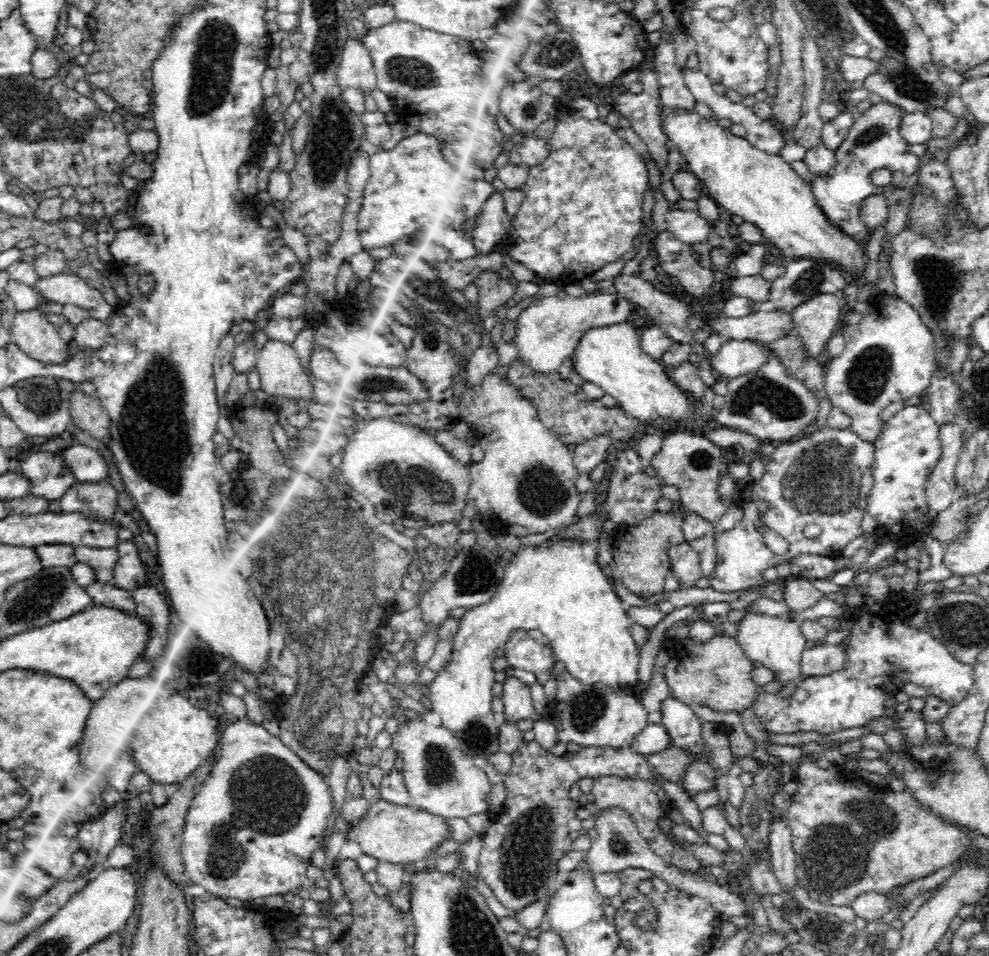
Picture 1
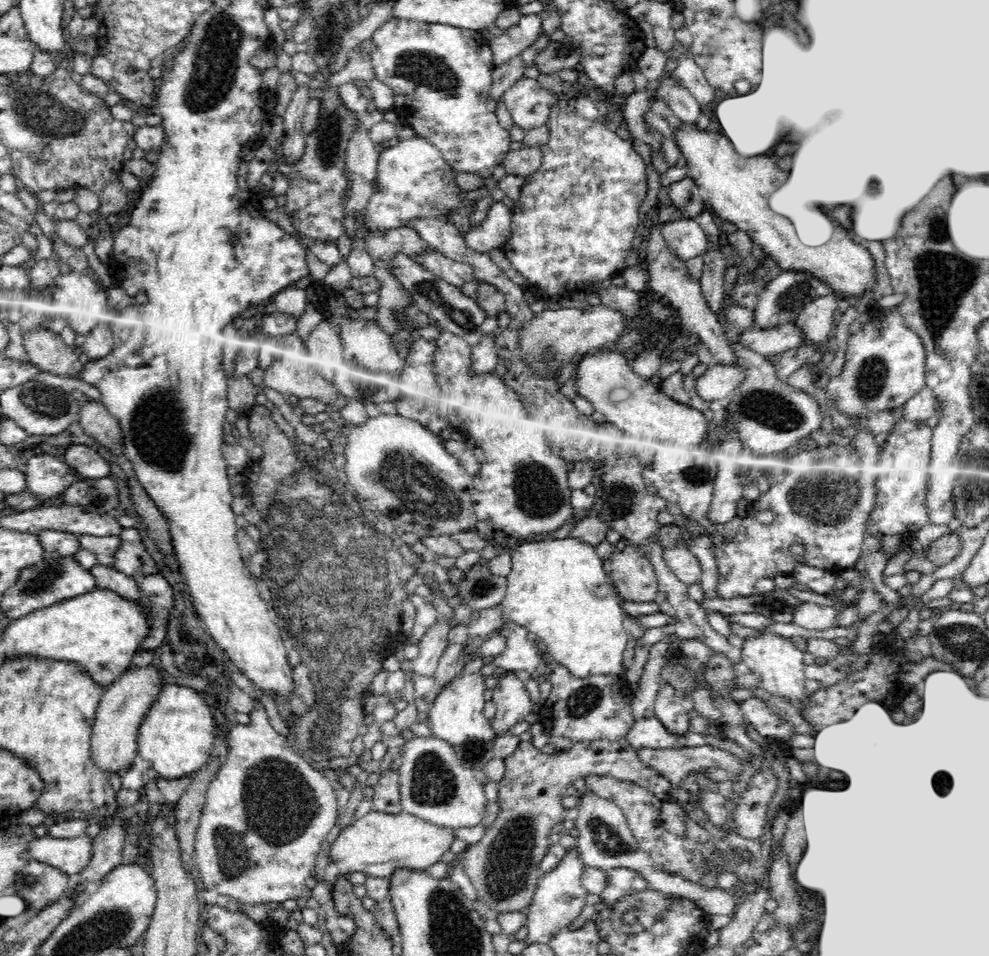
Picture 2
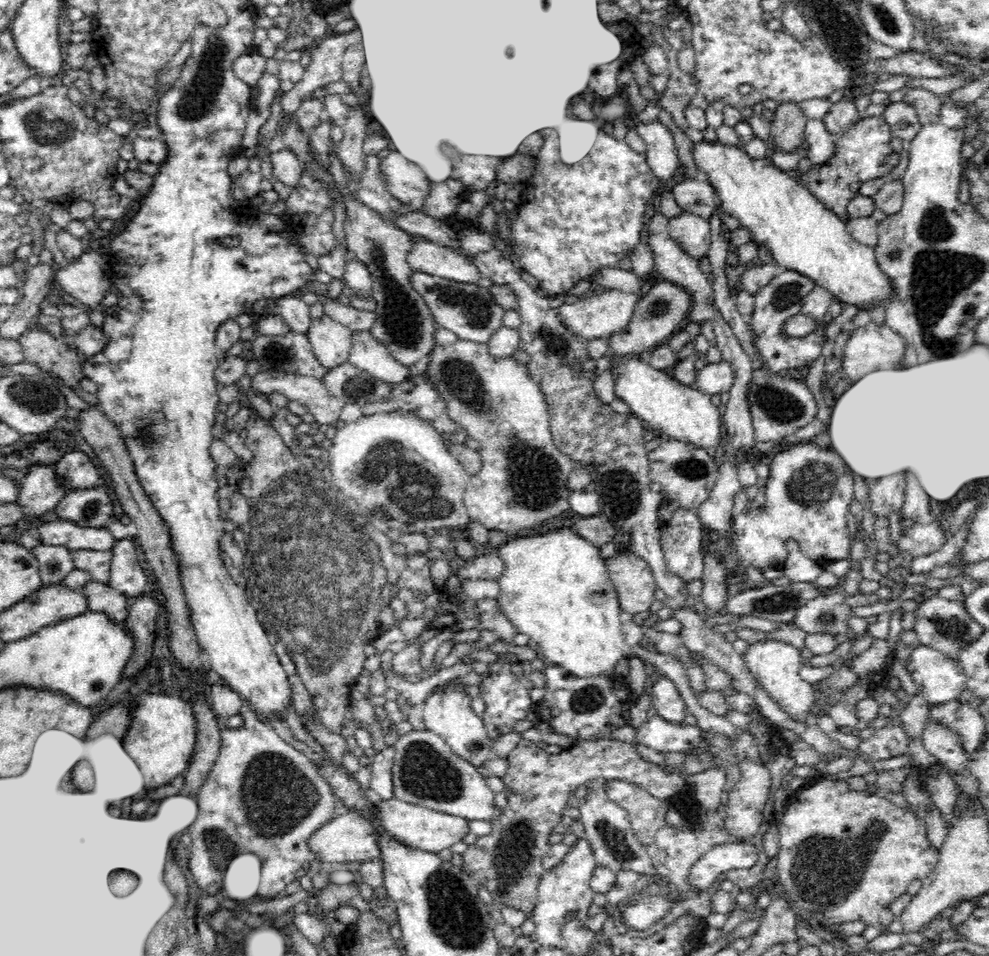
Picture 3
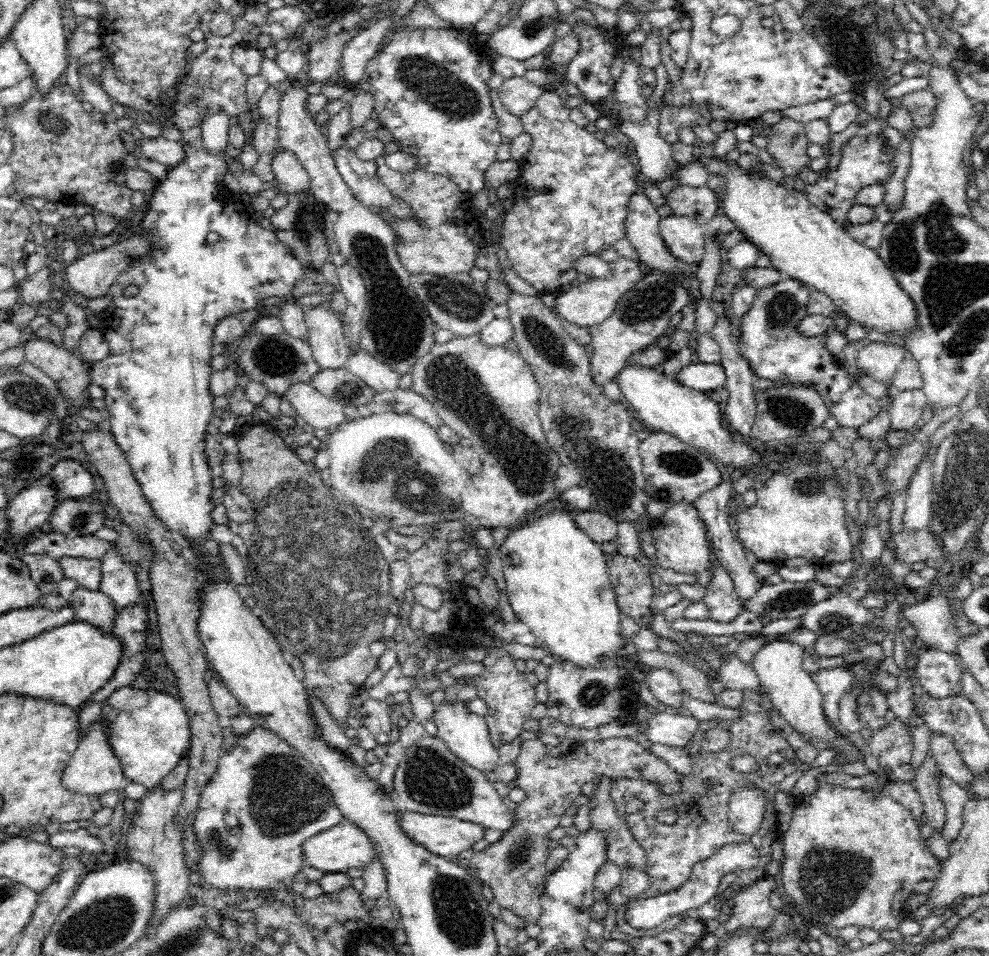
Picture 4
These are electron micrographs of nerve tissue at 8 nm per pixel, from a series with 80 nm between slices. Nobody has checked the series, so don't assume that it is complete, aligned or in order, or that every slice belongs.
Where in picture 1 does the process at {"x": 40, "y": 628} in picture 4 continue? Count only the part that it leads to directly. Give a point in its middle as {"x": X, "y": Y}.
{"x": 52, "y": 595}

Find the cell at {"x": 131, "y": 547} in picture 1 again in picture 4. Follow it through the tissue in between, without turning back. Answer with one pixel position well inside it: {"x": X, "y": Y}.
{"x": 119, "y": 580}

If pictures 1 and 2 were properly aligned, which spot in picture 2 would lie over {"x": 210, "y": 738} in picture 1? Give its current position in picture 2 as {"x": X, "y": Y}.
{"x": 219, "y": 737}

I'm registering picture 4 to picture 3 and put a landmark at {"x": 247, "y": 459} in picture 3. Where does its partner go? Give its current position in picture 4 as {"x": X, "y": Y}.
{"x": 247, "y": 462}

